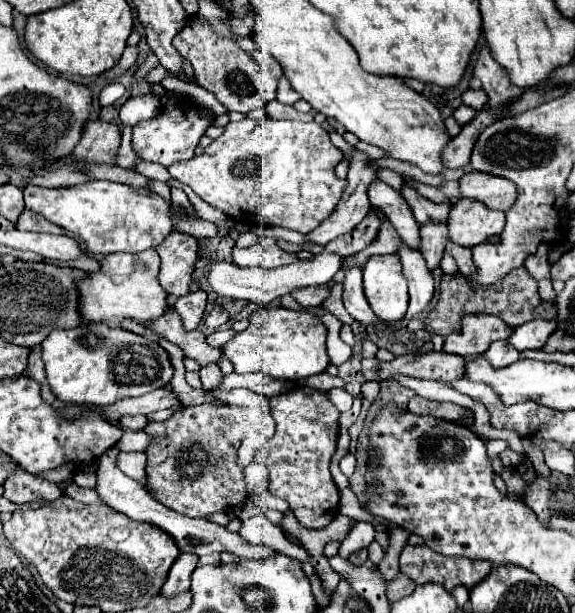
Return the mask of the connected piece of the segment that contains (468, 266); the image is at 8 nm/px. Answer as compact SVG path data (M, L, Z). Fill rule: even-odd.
M448 240L445 250L447 250L447 252L453 256L458 270L461 273L470 274L476 272L470 249L458 246Z

